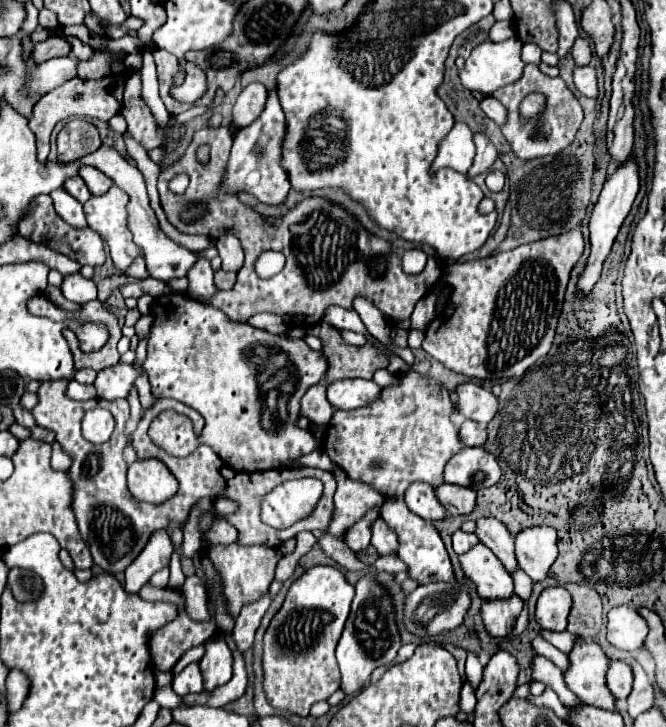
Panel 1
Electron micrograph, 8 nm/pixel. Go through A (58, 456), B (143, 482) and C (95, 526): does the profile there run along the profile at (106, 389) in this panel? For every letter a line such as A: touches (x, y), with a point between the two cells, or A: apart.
A: apart
B: apart
C: touches (111, 399)

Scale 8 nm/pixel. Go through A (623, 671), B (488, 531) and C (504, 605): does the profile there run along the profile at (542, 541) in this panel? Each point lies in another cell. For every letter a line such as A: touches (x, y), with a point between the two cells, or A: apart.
A: apart
B: touches (514, 552)
C: apart

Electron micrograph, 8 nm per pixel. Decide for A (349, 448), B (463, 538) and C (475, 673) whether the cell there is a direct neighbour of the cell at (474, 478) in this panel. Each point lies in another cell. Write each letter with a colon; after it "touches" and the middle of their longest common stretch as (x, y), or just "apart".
A: touches (447, 461)
B: apart
C: apart

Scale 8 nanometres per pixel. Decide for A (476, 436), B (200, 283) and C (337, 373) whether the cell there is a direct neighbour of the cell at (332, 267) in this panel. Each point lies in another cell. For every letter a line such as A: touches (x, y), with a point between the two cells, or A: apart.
A: apart
B: touches (213, 296)
C: touches (314, 324)

